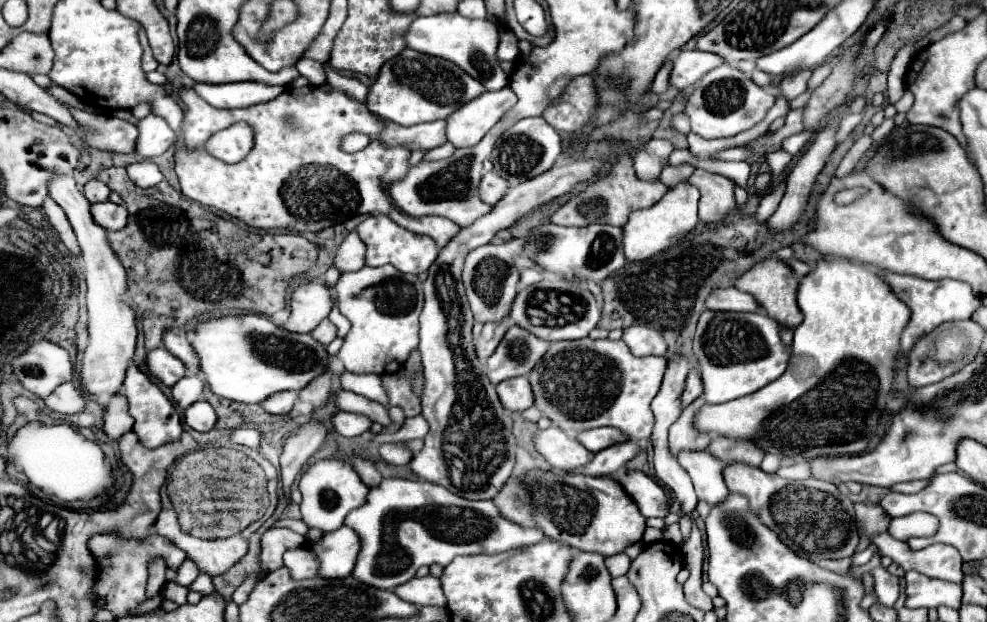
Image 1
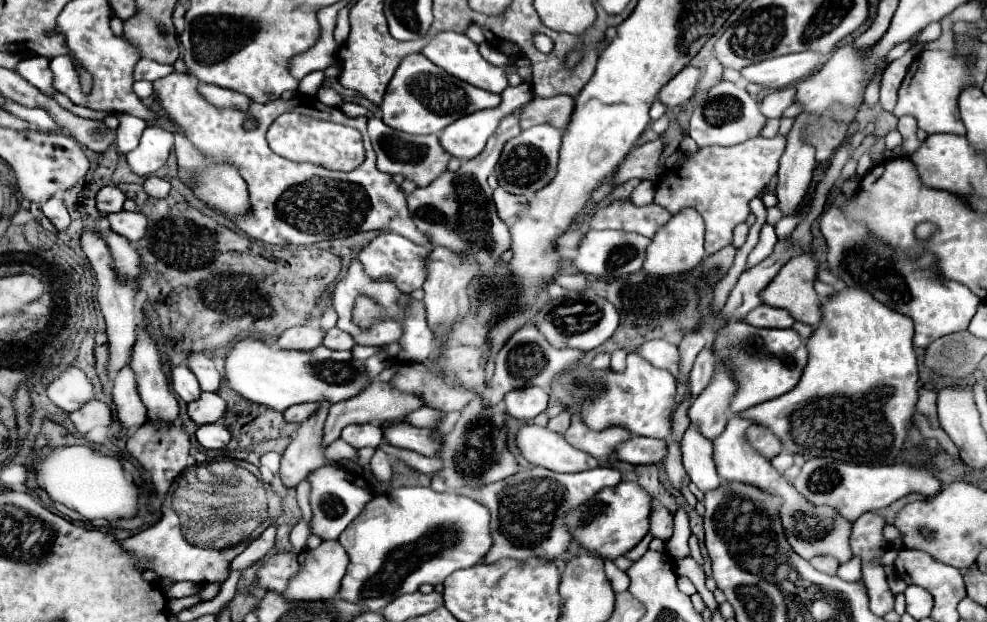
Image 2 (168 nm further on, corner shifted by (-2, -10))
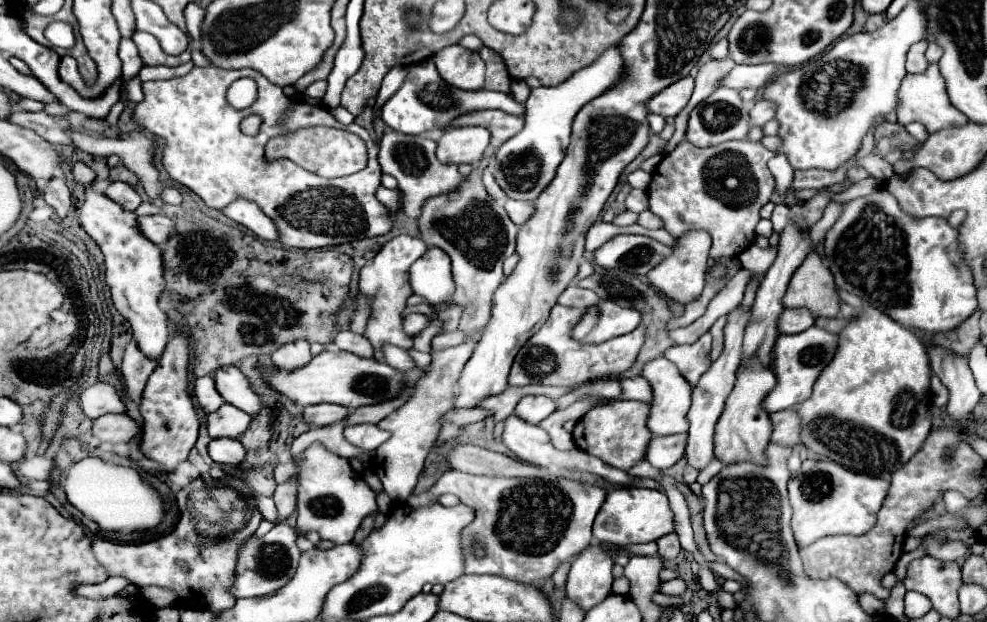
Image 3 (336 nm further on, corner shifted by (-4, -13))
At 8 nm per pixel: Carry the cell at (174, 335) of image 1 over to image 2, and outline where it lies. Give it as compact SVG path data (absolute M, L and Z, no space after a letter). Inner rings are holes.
M193 354L187 358L187 366L197 376L203 392L215 392L215 394L219 392L223 378L221 378L221 372L215 360L211 360L205 354Z

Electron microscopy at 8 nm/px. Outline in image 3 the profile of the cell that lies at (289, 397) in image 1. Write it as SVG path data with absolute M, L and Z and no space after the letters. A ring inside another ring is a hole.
M329 403L309 405L309 407L303 409L303 419L305 419L305 423L315 425L315 427L339 423L341 419L345 419L345 415L349 415L345 407L341 407L341 405L329 405Z

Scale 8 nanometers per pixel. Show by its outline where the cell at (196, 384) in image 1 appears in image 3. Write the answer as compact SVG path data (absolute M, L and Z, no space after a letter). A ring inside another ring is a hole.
M229 403L221 405L217 411L207 415L207 431L211 439L219 439L219 437L237 439L249 427L249 423L251 423L251 415Z

